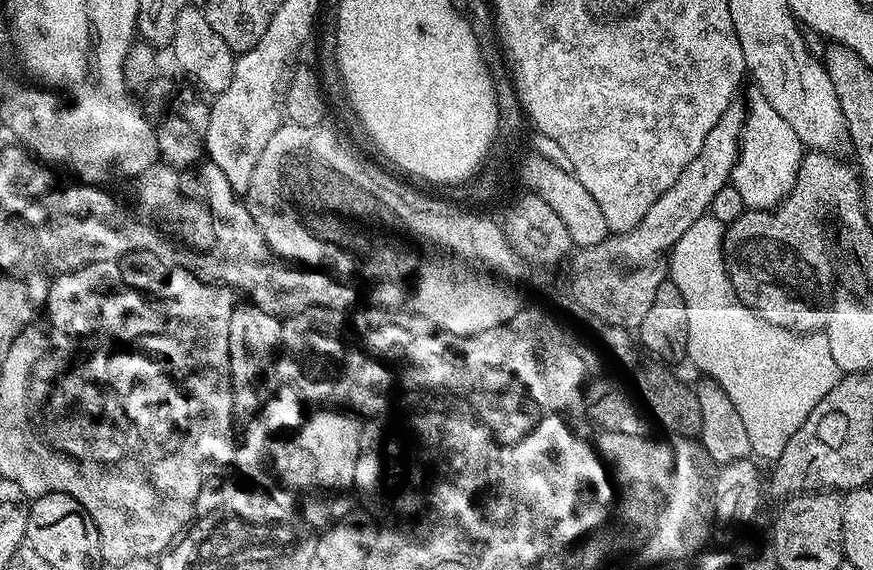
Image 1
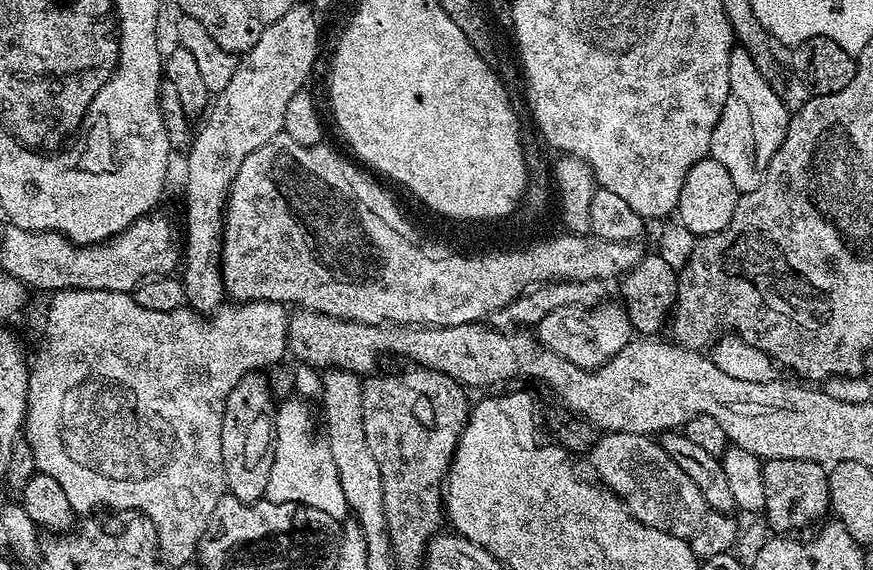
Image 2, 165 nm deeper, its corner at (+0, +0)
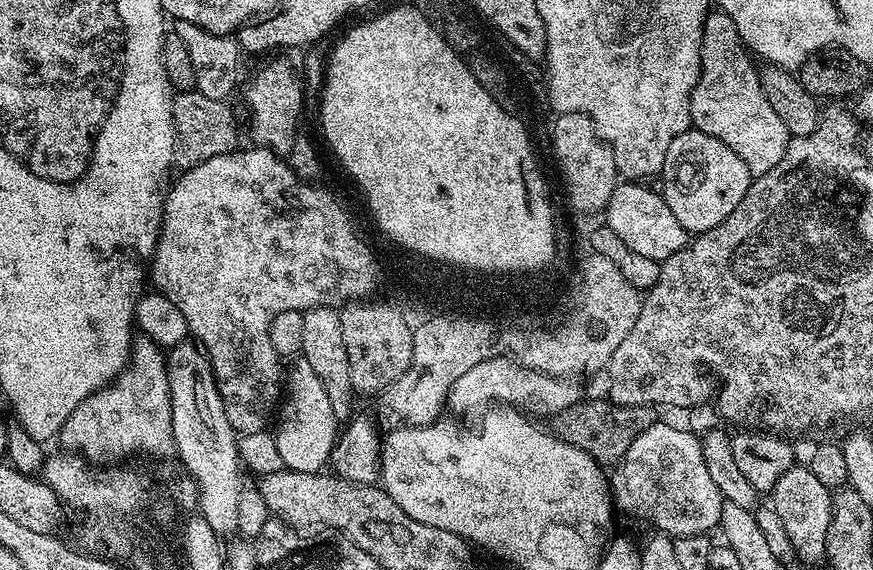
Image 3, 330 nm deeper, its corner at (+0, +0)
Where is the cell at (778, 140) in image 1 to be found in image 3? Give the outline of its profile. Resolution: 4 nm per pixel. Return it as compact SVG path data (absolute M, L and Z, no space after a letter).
M719 10L709 11L704 23L702 34L702 54L700 55L700 77L692 91L690 106L692 107L692 127L697 128L702 134L710 134L710 138L718 138L718 142L726 142L742 162L751 170L753 177L766 174L766 170L774 170L782 154L786 154L786 146L790 139L786 130L786 122L778 118L778 114L766 102L766 94L760 85L760 73L753 57L744 47L742 38L738 34L738 26L728 15Z

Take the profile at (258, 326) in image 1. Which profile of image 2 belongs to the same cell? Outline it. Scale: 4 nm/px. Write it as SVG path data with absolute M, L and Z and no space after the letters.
M253 370L241 378L238 386L230 390L224 403L222 418L222 466L224 467L224 487L227 495L238 498L244 504L254 504L265 499L266 482L270 480L270 466L274 451L274 403L272 392L259 371Z

